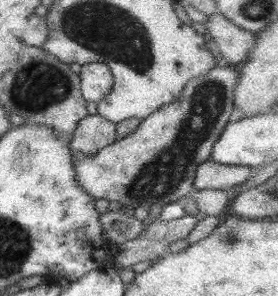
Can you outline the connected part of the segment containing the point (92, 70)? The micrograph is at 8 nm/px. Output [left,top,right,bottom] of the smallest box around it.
[81,63,114,102]

